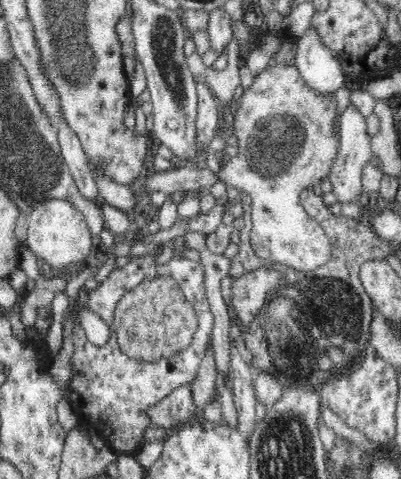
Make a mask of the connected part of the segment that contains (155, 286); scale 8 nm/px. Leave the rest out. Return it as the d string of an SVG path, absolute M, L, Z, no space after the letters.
M170 276L146 277L140 285L124 293L113 310L113 327L120 351L144 361L158 361L188 348L197 323L194 307Z

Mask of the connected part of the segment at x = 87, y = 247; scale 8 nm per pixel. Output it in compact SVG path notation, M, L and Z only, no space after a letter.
M51 199L34 208L27 214L25 233L25 247L50 267L65 267L84 261L97 244L91 236L85 217L66 200Z

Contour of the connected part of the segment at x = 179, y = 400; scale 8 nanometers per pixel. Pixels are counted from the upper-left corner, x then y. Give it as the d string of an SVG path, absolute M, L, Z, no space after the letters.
M191 384L175 388L162 401L149 406L149 426L168 429L194 421L192 418L195 416L196 405L192 400Z

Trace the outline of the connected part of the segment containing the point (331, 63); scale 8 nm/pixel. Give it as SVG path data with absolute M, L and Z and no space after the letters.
M311 25L299 36L296 47L294 62L312 89L320 93L335 93L345 84L339 57L324 43L314 26Z

